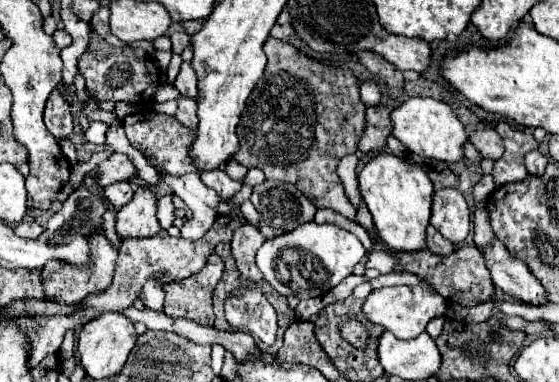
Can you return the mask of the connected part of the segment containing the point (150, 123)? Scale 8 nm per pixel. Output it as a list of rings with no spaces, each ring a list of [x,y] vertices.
[[[136,112],[136,114],[128,114],[122,120],[122,126],[126,130],[130,144],[138,148],[144,156],[150,156],[154,160],[154,166],[162,168],[162,172],[170,172],[170,176],[186,176],[186,174],[196,172],[188,156],[188,148],[192,140],[196,138],[196,132],[192,128],[182,126],[174,116],[158,114],[158,112],[152,112],[152,114]]]

